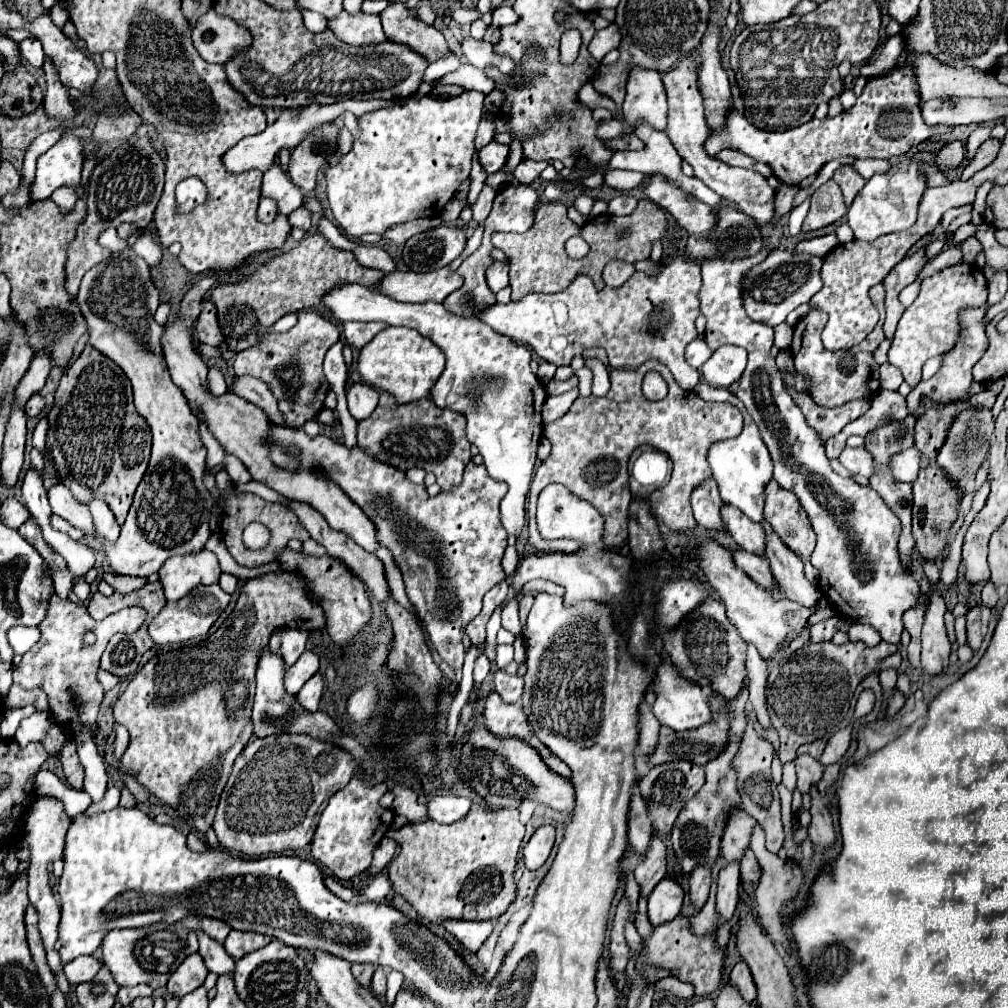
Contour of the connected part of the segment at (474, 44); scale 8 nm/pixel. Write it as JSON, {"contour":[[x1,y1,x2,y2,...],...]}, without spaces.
{"contour":[[465,38,461,44,461,50,463,50,463,56,469,60,469,64,473,64,479,70,493,66,493,68,499,68,503,74,515,74,515,62,507,56,495,54,489,42]]}

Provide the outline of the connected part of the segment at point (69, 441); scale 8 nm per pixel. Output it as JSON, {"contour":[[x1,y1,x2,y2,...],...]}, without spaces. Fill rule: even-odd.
{"contour":[[85,346,81,356,65,370,61,376,59,388,55,392,55,404,49,412,49,430,47,430,47,450,51,452,63,484,71,490,71,494,81,502,87,504,93,498,105,498,109,504,111,512,115,514,117,522,123,524,125,516,129,512,129,506,133,502,135,488,139,486,149,454,151,454,151,430,145,424,145,418,137,414,133,406,133,392,131,392,131,382,119,370,119,366,103,356,99,350,93,346]]}

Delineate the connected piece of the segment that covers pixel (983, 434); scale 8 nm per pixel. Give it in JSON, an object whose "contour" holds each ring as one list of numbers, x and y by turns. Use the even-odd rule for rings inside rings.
{"contour":[[965,408,959,414,959,418,955,418,955,422,949,430,949,436,943,444,943,450,937,456,937,462,959,486,969,486,977,468,981,466,981,462,989,456,989,440,993,436,993,430,995,430,995,422,991,418,991,410,987,410,987,408,983,408,983,410]]}

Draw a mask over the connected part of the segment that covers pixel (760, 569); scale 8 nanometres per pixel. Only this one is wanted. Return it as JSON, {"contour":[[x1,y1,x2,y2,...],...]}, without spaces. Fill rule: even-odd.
{"contour":[[739,550,739,552,733,552,733,558,735,558,735,564,739,568,743,568,747,572,747,576,757,582,759,586,771,590,777,582,771,574,771,568,769,568,769,560,767,558,759,558,755,554,749,554,745,550]]}

